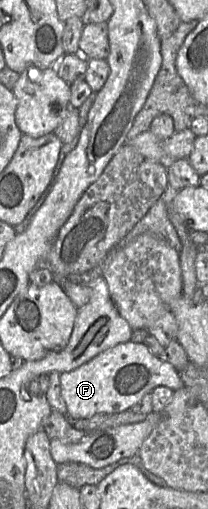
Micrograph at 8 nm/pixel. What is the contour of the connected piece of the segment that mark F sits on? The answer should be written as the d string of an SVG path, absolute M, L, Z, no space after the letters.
M130 341L117 344L77 369L60 375L61 394L67 416L76 419L126 411L158 386L176 391L185 385L180 373L171 364L161 361L143 343Z

